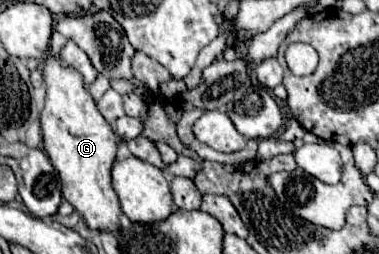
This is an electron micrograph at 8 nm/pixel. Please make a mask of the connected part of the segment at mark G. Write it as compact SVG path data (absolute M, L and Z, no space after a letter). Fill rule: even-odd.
M50 54L48 58L42 60L42 74L44 74L44 84L46 84L46 104L40 112L42 134L44 134L44 152L48 154L52 166L60 174L62 196L82 214L82 218L86 220L86 224L92 230L116 232L120 228L118 216L122 214L122 208L120 208L118 196L110 184L110 168L116 160L116 140L118 138L114 136L114 132L112 132L110 124L104 120L104 116L98 112L98 108L84 84L84 78L80 76L78 70L74 70L72 66L64 66L58 56Z

